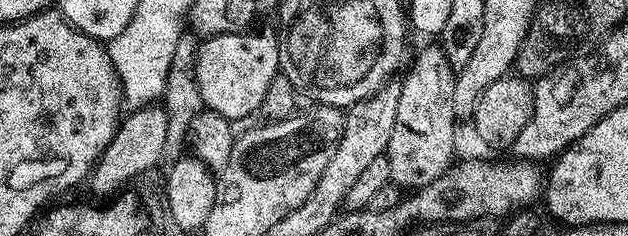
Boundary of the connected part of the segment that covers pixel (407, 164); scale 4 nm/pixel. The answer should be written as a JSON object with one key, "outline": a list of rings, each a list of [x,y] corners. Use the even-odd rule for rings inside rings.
{"outline":[[[439,46],[424,48],[416,58],[404,84],[399,85],[398,118],[390,133],[387,158],[391,183],[401,190],[430,186],[445,170],[452,167],[456,152],[454,86],[456,72]]]}

